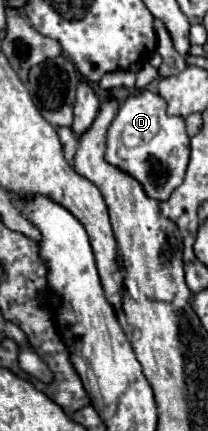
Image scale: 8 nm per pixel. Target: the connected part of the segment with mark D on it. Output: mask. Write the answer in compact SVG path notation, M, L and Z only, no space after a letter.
M142 90L122 104L106 136L106 162L118 170L134 176L142 184L146 196L166 202L174 188L184 180L190 158L190 138L186 134L184 118L170 118L166 114L166 100L160 94Z

